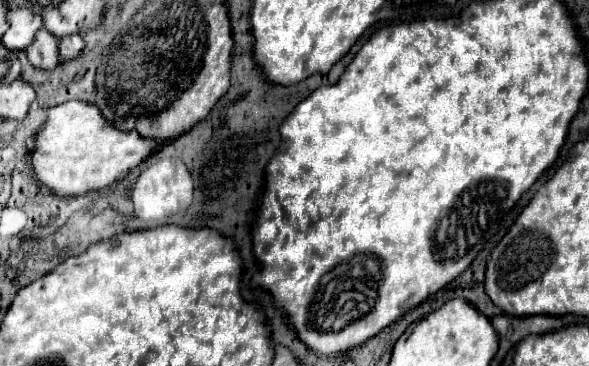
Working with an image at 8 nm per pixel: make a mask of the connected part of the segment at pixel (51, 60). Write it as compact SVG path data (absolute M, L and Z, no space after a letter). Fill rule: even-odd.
M40 30L36 36L36 44L26 50L26 56L34 68L40 70L56 70L60 64L60 54L58 54L58 38L52 36L48 30Z

